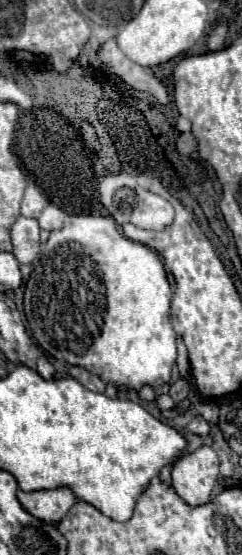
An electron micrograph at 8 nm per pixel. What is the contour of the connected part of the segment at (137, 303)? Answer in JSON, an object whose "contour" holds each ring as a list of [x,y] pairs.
{"contour":[[[103,212],[67,214],[65,226],[61,230],[51,232],[47,244],[43,246],[39,262],[33,268],[33,274],[31,274],[27,288],[25,288],[25,314],[27,314],[27,322],[31,326],[31,332],[37,340],[37,344],[45,352],[49,352],[53,358],[65,360],[71,366],[81,366],[81,368],[97,374],[105,384],[115,384],[117,388],[123,388],[123,390],[139,390],[147,384],[151,388],[157,388],[157,386],[163,386],[171,380],[171,370],[177,360],[177,338],[175,338],[175,332],[173,332],[171,320],[169,320],[169,302],[171,302],[171,286],[169,286],[167,272],[165,272],[165,266],[163,266],[163,260],[159,258],[159,254],[145,244],[139,244],[139,242],[133,242],[133,240],[121,236],[115,220]]]}

